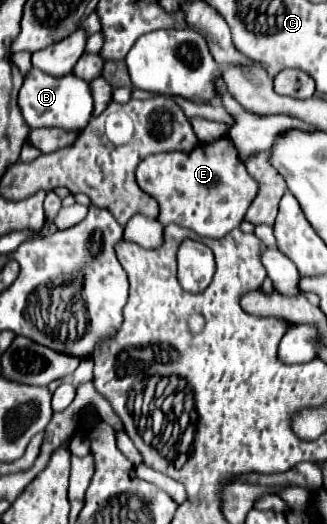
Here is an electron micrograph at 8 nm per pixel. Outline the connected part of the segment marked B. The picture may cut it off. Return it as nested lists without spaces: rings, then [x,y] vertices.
[[[36,67],[28,73],[24,79],[24,85],[20,89],[18,97],[22,115],[30,129],[40,129],[40,127],[72,127],[72,129],[84,129],[92,117],[94,109],[94,99],[90,91],[90,83],[68,73],[62,77],[48,75]]]

